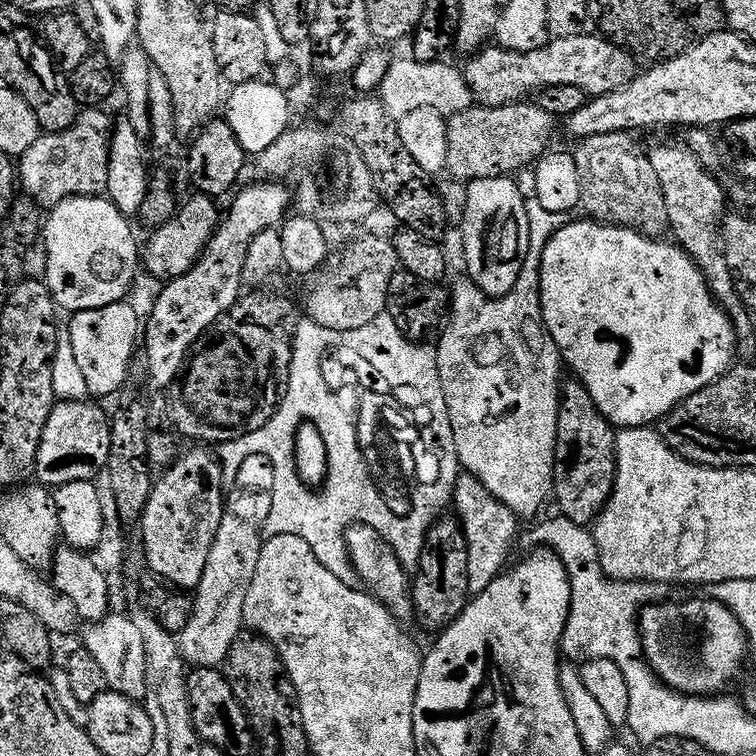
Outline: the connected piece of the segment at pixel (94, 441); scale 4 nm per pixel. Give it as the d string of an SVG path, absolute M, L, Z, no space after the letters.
M72 400L69 404L57 403L49 420L46 422L44 433L37 452L35 479L44 486L59 486L70 483L95 481L100 471L109 467L111 459L112 425L109 413L104 413L96 404L87 404L84 400Z

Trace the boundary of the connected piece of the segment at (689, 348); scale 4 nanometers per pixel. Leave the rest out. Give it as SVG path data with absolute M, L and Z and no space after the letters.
M593 219L577 220L573 223L566 225L564 228L558 229L553 237L556 240L556 244L545 244L543 245L543 256L541 258L541 308L544 314L544 325L547 328L548 334L550 335L553 343L560 348L560 353L563 356L563 363L573 368L575 375L578 377L581 384L588 389L588 393L594 398L594 402L598 406L600 413L609 420L617 429L623 430L626 428L647 428L649 426L655 425L657 422L663 421L665 416L670 415L673 410L679 404L684 403L686 398L690 398L698 390L702 390L706 386L710 386L716 380L719 380L729 368L733 367L734 360L732 360L732 355L737 355L738 352L738 341L736 339L736 329L732 326L732 320L729 318L728 313L716 303L715 296L708 289L708 283L704 277L704 271L692 261L691 256L680 247L679 244L675 242L669 242L667 244L667 239L664 238L653 238L650 236L645 236L642 232L635 232L632 228L617 228L615 224L601 224Z

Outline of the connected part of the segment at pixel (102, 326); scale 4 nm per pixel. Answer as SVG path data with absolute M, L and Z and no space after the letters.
M128 302L75 313L72 320L72 356L84 384L96 396L114 397L129 379L132 357L142 336L142 316Z

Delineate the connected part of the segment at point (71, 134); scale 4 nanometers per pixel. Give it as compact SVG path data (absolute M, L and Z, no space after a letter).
M81 111L76 117L75 124L62 132L60 149L56 152L56 167L44 178L44 141L34 142L30 150L26 150L19 162L24 168L24 179L31 188L33 195L39 196L45 210L51 210L63 200L71 196L104 196L110 182L110 156L112 150L112 133L114 120L107 111L101 116L87 116Z

